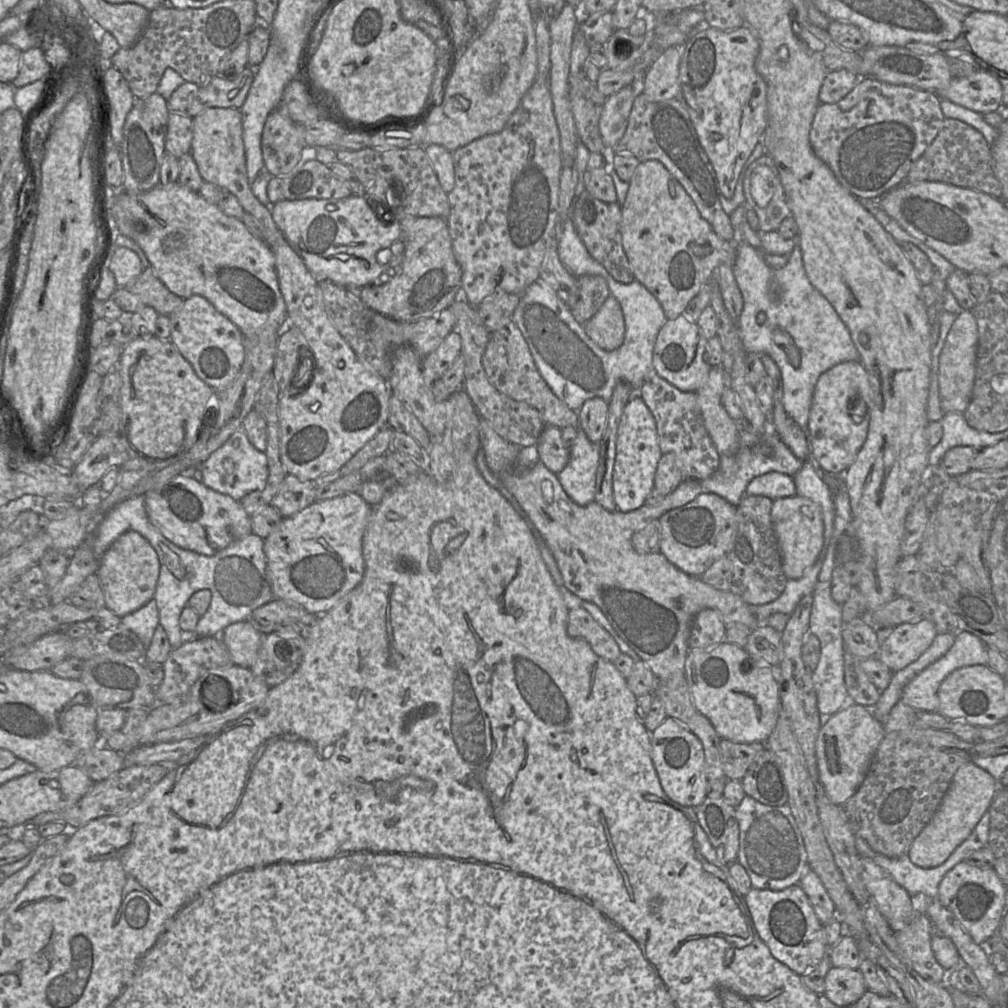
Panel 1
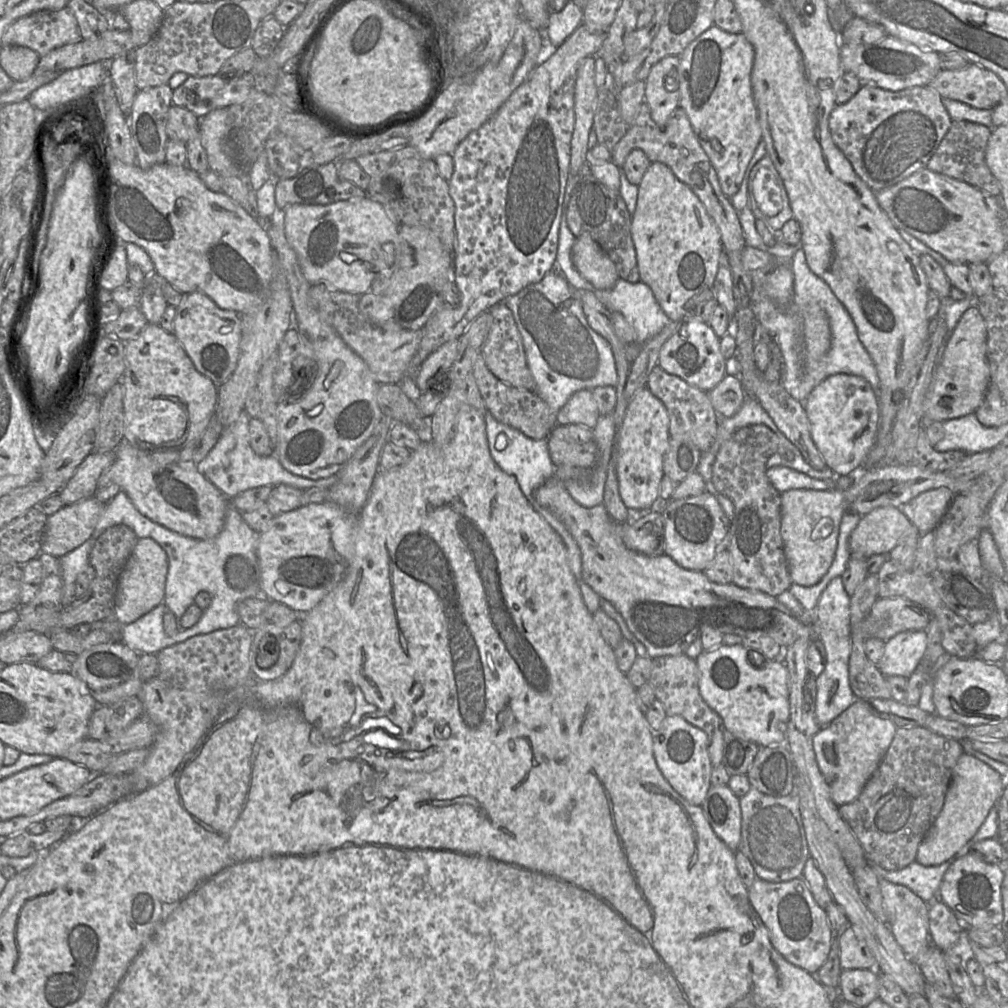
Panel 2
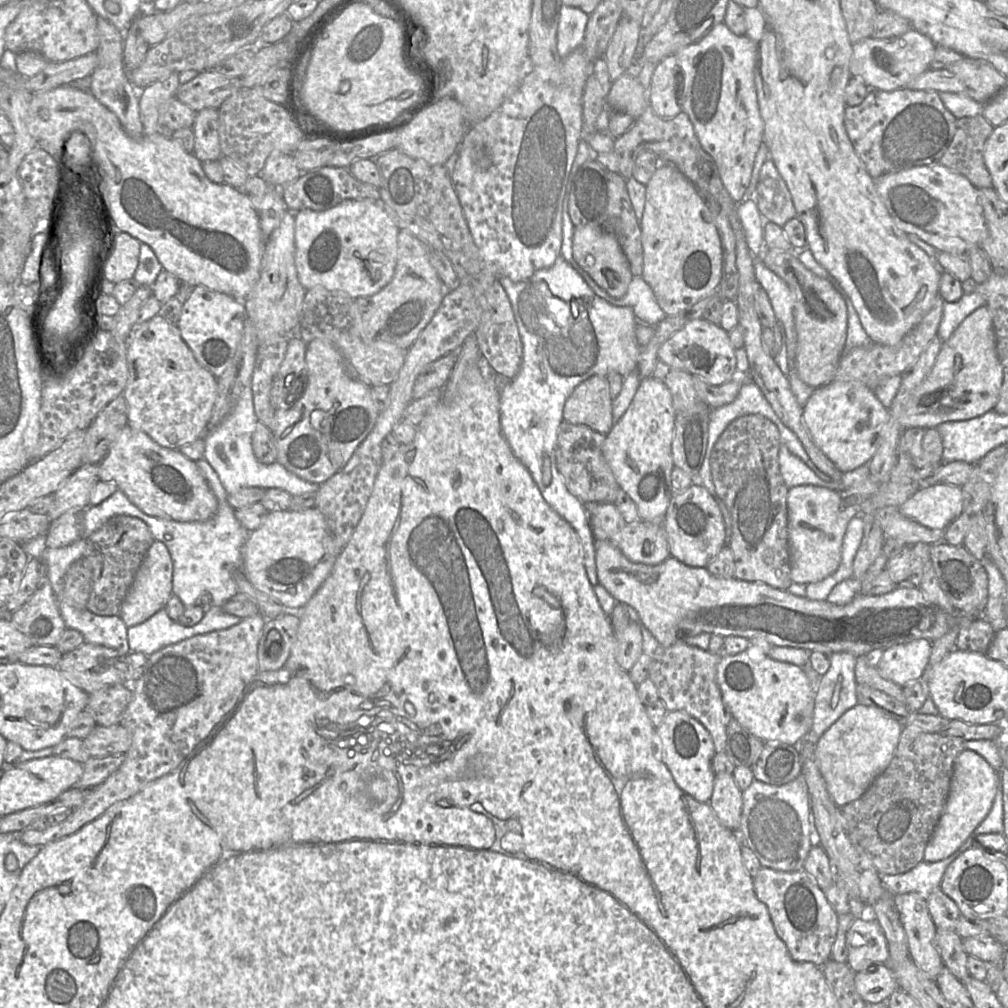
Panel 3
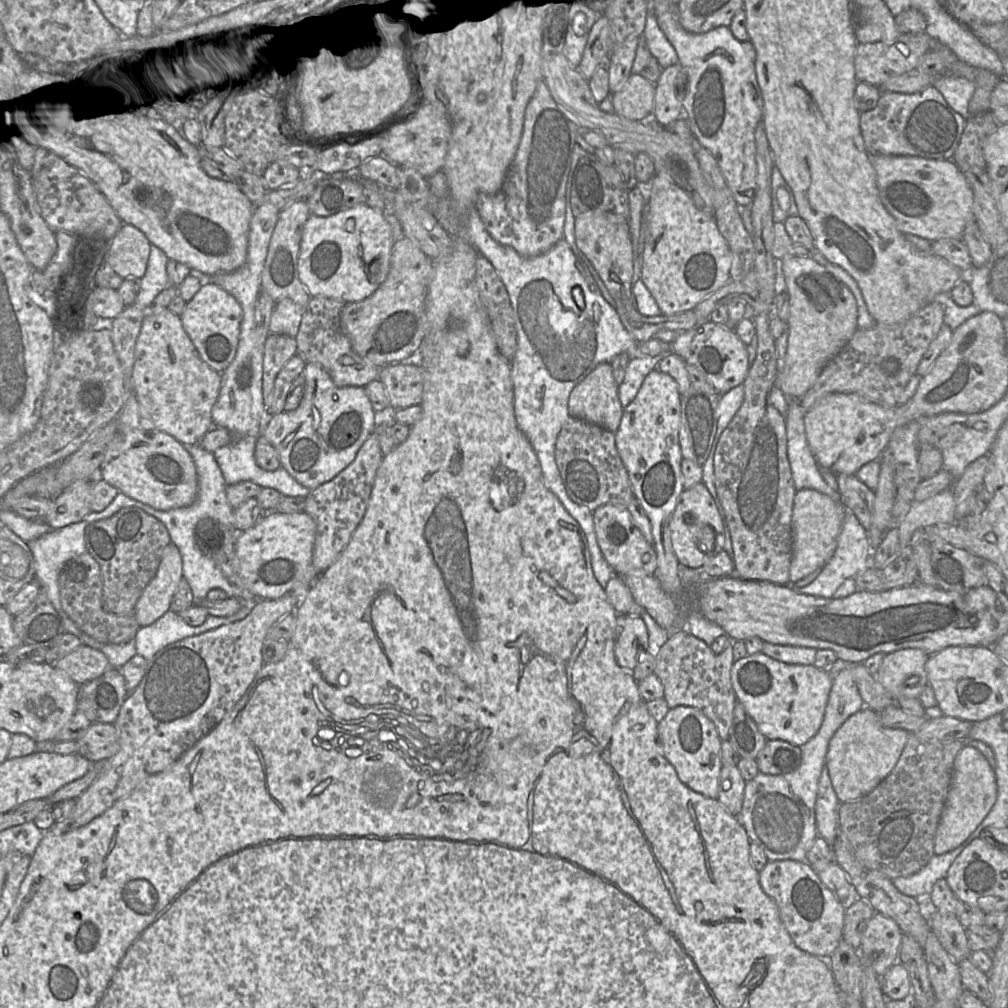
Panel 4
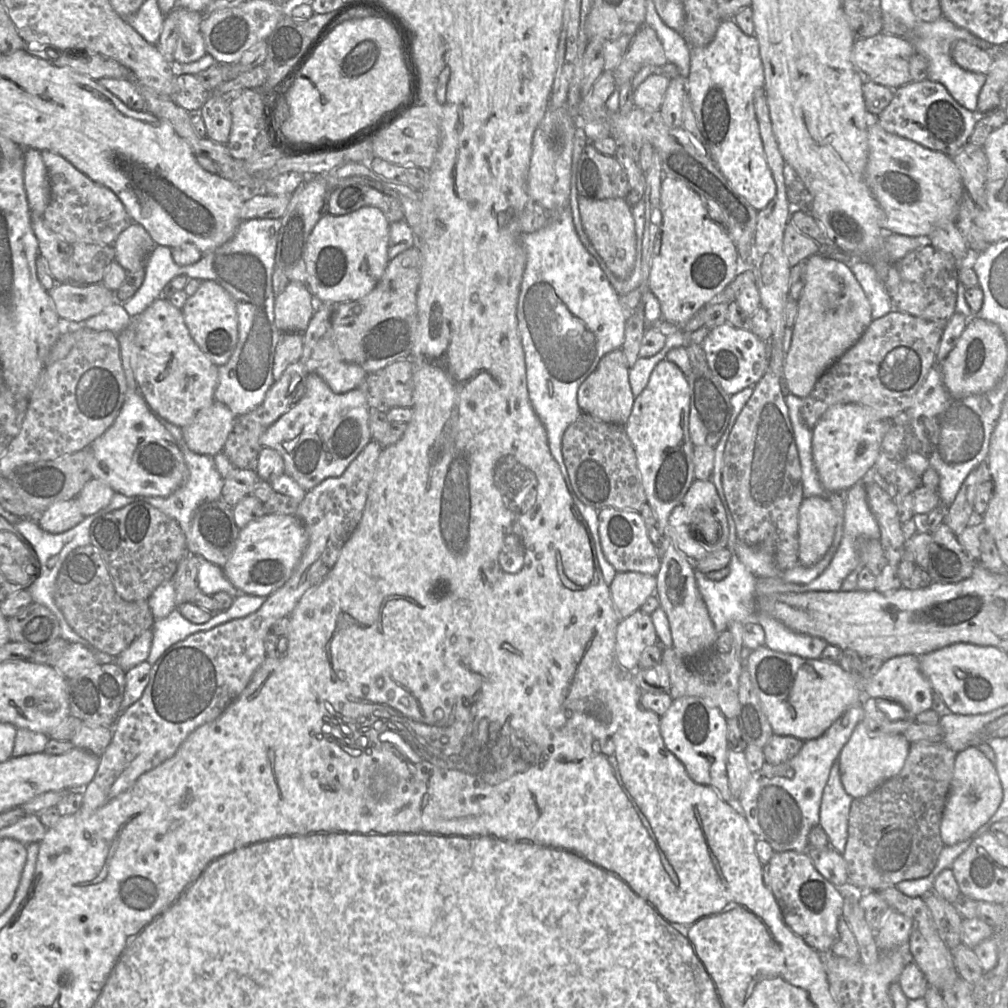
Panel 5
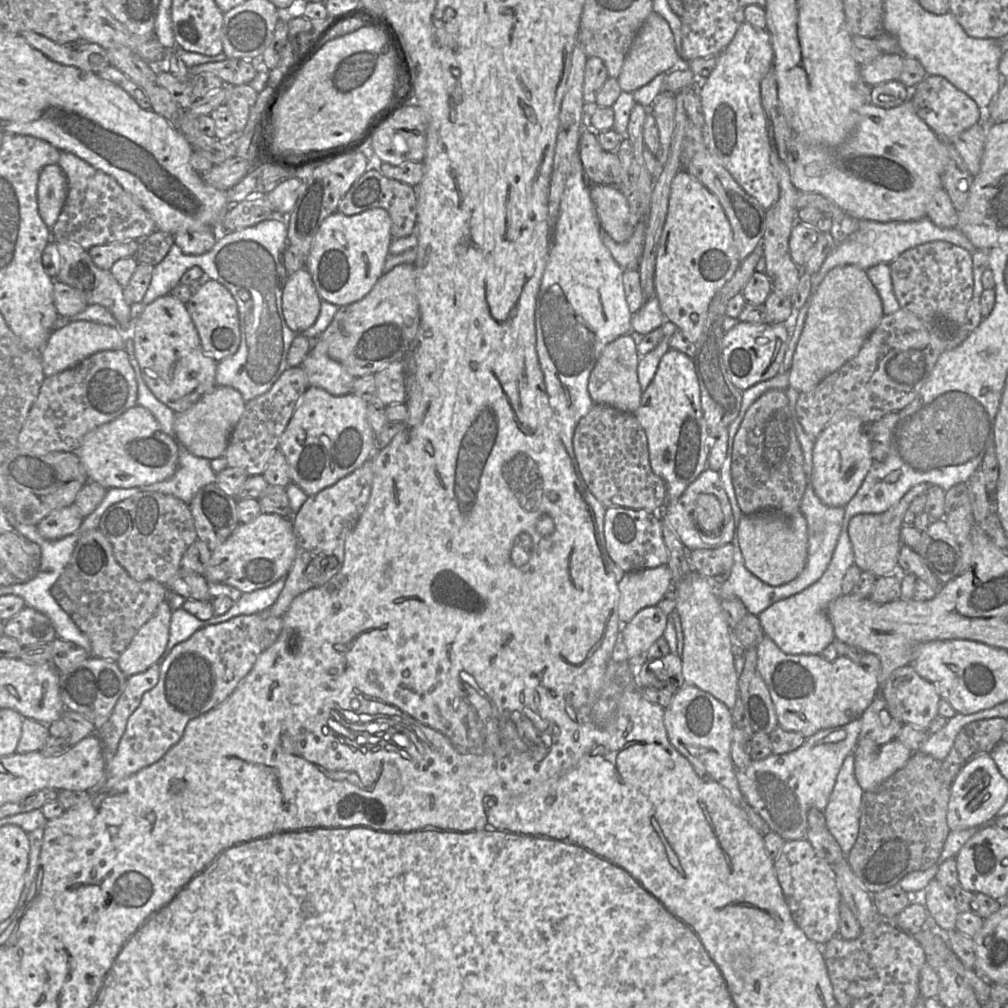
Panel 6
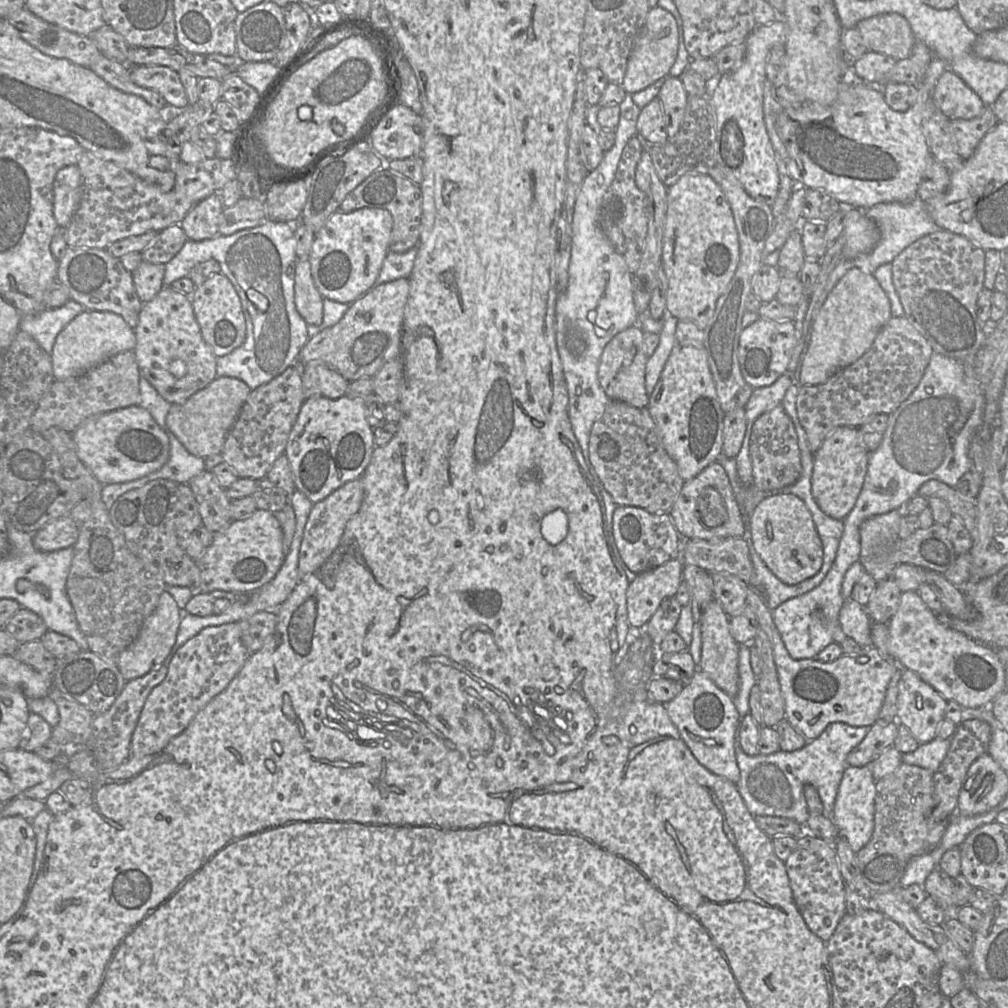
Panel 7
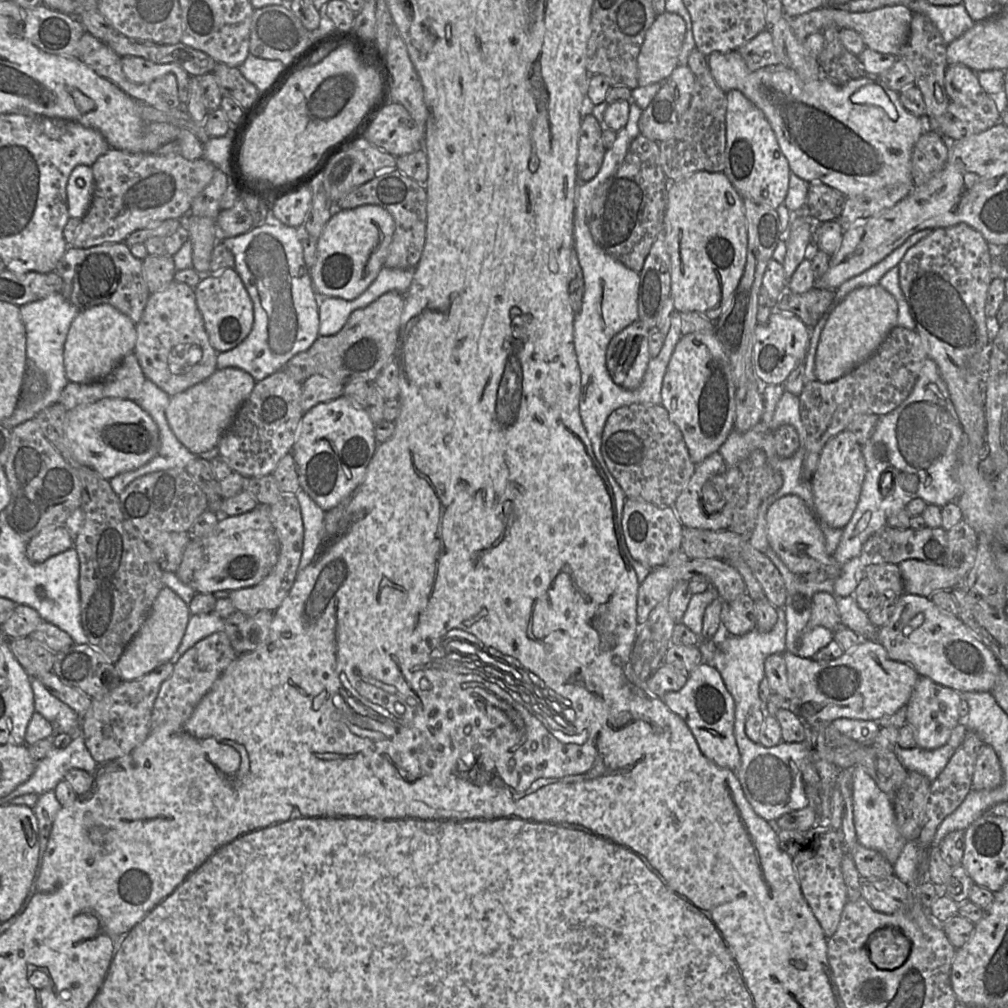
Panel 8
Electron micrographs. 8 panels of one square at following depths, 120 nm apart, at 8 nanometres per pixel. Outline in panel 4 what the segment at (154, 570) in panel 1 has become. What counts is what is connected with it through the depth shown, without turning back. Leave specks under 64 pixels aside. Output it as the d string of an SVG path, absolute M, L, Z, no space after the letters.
M170 543L163 550L156 575L143 590L133 610L140 627L153 624L170 610L171 601L182 578L180 552Z

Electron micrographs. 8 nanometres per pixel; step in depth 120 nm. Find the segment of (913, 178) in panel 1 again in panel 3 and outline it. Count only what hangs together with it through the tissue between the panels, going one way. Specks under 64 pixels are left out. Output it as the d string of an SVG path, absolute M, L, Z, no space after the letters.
M982 114L957 119L953 139L938 163L965 176L977 189L993 188L992 178L983 157L985 142L993 129L994 126Z

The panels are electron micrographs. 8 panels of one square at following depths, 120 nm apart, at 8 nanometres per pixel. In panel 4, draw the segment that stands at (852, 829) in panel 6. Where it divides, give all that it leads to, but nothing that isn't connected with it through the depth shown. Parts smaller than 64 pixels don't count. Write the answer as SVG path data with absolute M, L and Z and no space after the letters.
M824 766L818 781L815 821L818 835L830 846L834 843L839 832L838 808L840 804L833 789L828 770Z

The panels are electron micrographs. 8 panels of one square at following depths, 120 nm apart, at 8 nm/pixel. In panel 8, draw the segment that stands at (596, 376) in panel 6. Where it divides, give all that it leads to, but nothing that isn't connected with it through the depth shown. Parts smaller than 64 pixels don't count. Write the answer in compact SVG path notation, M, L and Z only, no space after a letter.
M636 321L617 333L606 350L606 367L613 382L626 389L637 389L644 377L649 355L650 330Z

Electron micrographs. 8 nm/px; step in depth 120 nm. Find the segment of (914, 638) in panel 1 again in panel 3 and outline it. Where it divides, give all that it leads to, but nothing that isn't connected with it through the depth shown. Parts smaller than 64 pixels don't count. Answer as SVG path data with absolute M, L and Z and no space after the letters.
M917 639L884 650L878 665L881 676L901 687L919 681L929 663L932 642Z

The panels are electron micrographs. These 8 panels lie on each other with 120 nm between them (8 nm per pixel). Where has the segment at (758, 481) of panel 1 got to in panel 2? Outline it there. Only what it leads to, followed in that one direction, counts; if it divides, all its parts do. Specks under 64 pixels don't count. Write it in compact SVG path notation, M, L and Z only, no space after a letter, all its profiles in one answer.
M773 466L767 469L767 477L781 494L790 489L835 489L833 481L812 478L786 466Z

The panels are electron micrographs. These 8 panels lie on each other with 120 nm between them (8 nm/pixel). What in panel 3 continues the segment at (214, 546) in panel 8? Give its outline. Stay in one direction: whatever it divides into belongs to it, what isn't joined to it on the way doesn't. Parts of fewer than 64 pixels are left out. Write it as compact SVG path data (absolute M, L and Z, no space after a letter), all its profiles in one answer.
M316 507L303 511L274 511L269 512L263 523L249 533L243 546L242 570L256 589L283 605L285 609L304 608L330 575L340 552L324 515Z

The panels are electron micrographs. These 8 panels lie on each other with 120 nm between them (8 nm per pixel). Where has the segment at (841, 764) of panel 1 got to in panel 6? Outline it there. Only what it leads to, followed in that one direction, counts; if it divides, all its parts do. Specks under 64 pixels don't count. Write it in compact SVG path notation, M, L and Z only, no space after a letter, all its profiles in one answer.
M859 739L854 751L854 775L864 792L871 791L896 771L903 768L912 751L899 740L878 745Z

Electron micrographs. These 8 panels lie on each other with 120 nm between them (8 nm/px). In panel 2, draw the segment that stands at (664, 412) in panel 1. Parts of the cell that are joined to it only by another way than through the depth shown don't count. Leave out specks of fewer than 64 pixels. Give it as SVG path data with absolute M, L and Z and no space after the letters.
M659 366L653 368L649 374L646 387L667 409L670 438L688 439L702 453L712 446L716 439L720 416L712 407L707 392L688 384L678 376L667 373Z

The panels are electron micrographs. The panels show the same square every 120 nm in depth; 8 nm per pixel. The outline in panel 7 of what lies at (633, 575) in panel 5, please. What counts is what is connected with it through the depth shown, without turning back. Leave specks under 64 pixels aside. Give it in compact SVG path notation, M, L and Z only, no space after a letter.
M682 559L638 573L626 591L626 609L630 629L642 629L661 602L676 594L682 582Z

